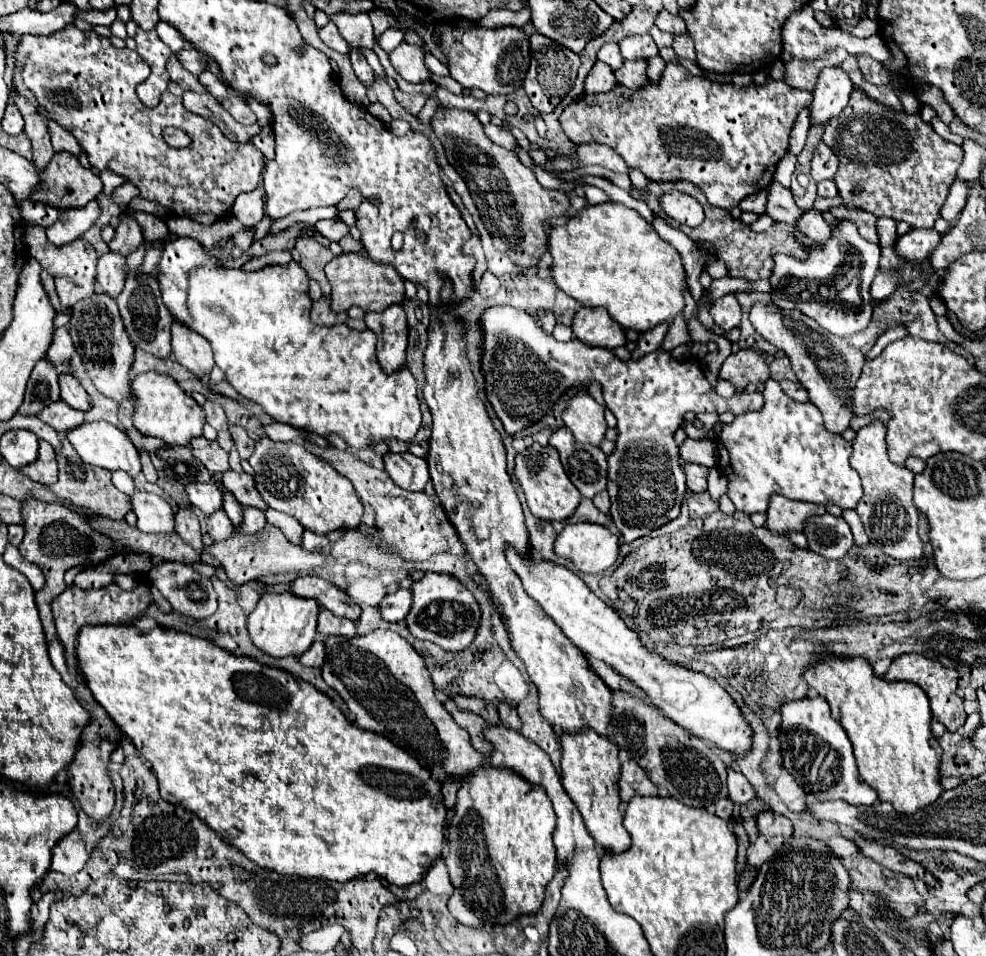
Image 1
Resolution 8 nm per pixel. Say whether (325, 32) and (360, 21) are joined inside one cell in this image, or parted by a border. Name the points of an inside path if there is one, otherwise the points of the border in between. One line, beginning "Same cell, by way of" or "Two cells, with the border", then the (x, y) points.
Two cells, with the border (330, 21), (335, 23), (335, 26), (337, 26), (337, 28), (339, 29), (341, 36), (345, 38), (345, 40), (349, 43), (351, 50)

